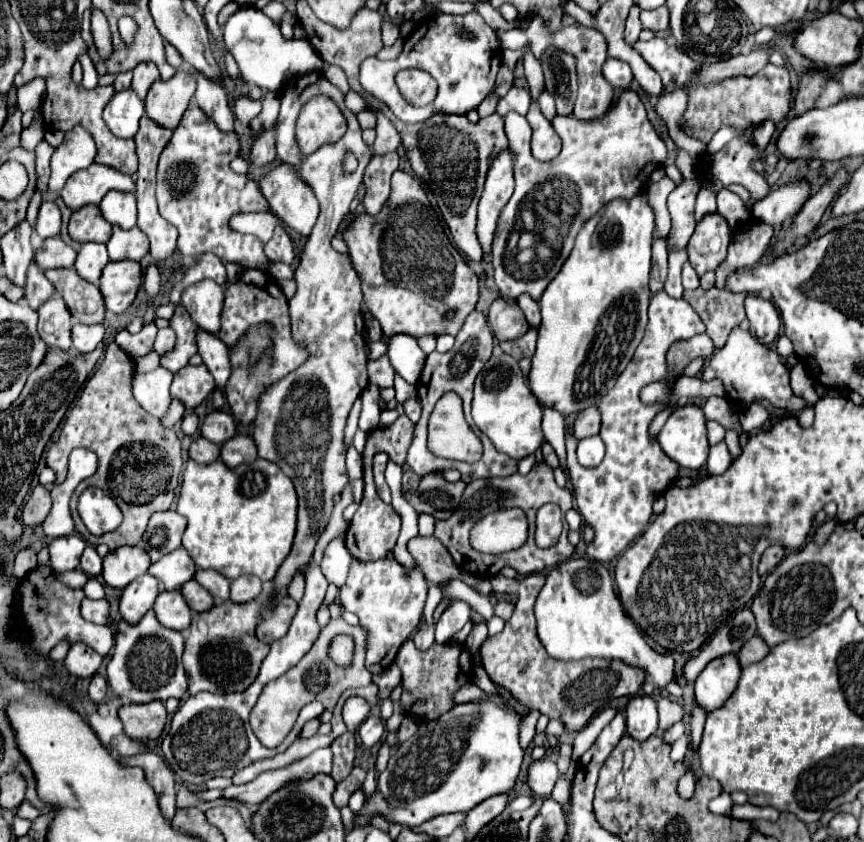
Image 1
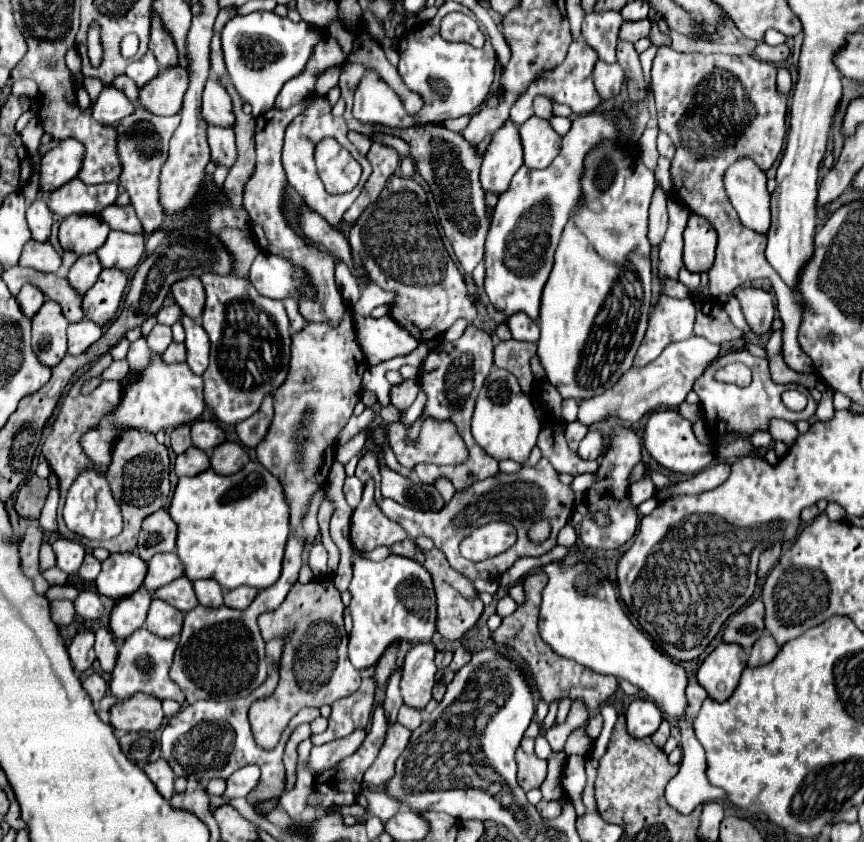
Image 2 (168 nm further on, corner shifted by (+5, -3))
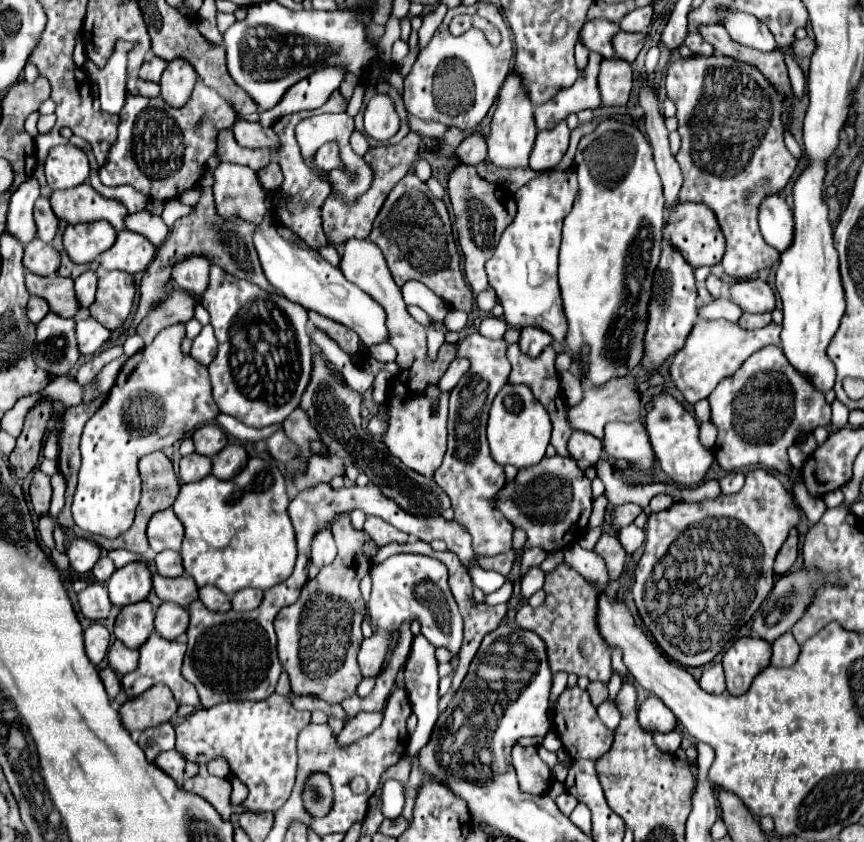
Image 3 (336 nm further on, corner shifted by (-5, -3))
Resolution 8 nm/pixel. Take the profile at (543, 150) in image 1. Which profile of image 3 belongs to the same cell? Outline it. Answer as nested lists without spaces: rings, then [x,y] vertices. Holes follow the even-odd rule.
[[[560,121],[554,129],[538,131],[536,145],[530,155],[530,167],[534,171],[554,169],[568,151],[568,141],[570,141],[570,129],[566,121]]]

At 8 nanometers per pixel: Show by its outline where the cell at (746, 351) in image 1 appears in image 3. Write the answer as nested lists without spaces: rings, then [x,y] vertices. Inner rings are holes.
[[[766,347],[754,353],[754,357],[746,359],[742,363],[742,369],[738,373],[724,377],[714,393],[708,397],[712,407],[710,421],[718,427],[718,443],[714,447],[716,461],[724,471],[738,471],[738,469],[750,469],[750,465],[760,465],[766,471],[780,471],[788,475],[788,453],[786,449],[796,441],[800,433],[810,433],[818,425],[830,425],[830,405],[826,403],[824,395],[810,385],[810,381],[802,379],[802,375],[786,361],[780,347]]]

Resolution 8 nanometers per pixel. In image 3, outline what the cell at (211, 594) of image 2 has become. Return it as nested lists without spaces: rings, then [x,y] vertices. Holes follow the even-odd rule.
[[[216,585],[200,587],[200,601],[212,611],[228,611],[232,609],[232,601],[226,593],[222,593]]]

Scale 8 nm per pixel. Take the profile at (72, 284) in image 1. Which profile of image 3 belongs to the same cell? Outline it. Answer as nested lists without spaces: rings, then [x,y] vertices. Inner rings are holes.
[[[26,271],[26,289],[30,295],[46,299],[50,311],[58,313],[60,317],[74,319],[82,309],[74,293],[74,281],[66,277],[58,277],[58,275],[40,277]]]

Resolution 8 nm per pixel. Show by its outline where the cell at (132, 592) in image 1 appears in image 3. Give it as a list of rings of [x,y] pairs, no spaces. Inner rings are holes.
[[[138,601],[122,607],[116,617],[114,635],[130,649],[138,649],[154,633],[154,607],[150,601]]]

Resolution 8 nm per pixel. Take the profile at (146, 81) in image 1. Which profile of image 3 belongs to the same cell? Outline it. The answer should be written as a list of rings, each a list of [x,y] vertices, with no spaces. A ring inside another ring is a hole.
[[[152,55],[152,57],[148,57],[148,59],[144,61],[144,65],[140,67],[140,77],[146,79],[146,81],[158,83],[158,81],[160,81],[160,75],[164,73],[164,69],[166,69],[166,61],[162,61],[160,57]]]

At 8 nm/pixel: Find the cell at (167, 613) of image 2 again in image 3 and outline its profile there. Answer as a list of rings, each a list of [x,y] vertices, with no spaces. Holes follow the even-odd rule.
[[[162,603],[156,611],[156,633],[164,639],[178,639],[188,629],[188,609],[174,603]]]

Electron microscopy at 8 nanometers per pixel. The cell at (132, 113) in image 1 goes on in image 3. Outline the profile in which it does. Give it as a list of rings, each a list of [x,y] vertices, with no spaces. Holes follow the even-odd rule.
[[[118,41],[114,55],[108,59],[108,65],[99,69],[92,61],[86,60],[84,70],[91,80],[96,80],[100,87],[100,103],[102,111],[118,115],[126,103],[126,53],[130,51],[130,43]]]

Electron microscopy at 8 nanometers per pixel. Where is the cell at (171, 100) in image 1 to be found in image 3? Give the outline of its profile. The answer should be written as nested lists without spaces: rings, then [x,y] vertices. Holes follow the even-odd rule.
[[[184,59],[170,61],[168,67],[162,73],[162,79],[160,79],[160,89],[162,89],[160,95],[162,95],[162,99],[170,107],[180,109],[190,99],[196,79],[198,79],[198,75],[190,67],[188,61],[184,61]]]

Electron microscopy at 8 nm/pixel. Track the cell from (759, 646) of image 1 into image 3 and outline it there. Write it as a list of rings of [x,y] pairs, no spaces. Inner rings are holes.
[[[784,633],[772,643],[772,659],[770,665],[774,667],[790,667],[800,655],[800,645],[794,641],[792,633]]]

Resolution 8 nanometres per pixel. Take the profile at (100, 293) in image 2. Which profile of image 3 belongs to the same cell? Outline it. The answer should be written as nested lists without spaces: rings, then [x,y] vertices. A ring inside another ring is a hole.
[[[108,271],[98,281],[96,301],[88,307],[88,311],[104,327],[116,329],[128,319],[134,295],[136,287],[134,287],[134,277],[130,273]]]

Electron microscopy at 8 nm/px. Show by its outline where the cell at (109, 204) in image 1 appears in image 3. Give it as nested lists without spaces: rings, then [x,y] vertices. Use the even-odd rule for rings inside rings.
[[[138,211],[138,213],[132,213],[132,215],[126,215],[126,221],[124,221],[124,227],[128,231],[134,231],[134,233],[140,233],[144,235],[152,245],[160,245],[166,235],[168,235],[168,227],[164,225],[164,221],[156,215],[150,215],[148,211]]]

